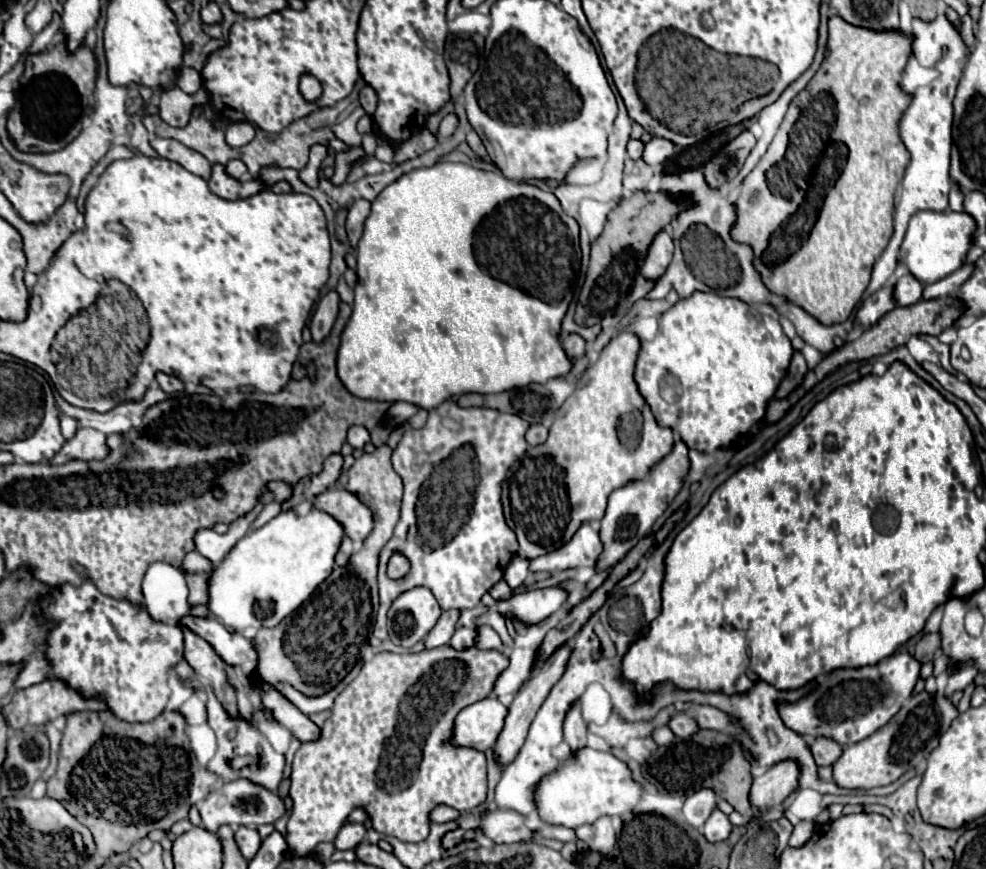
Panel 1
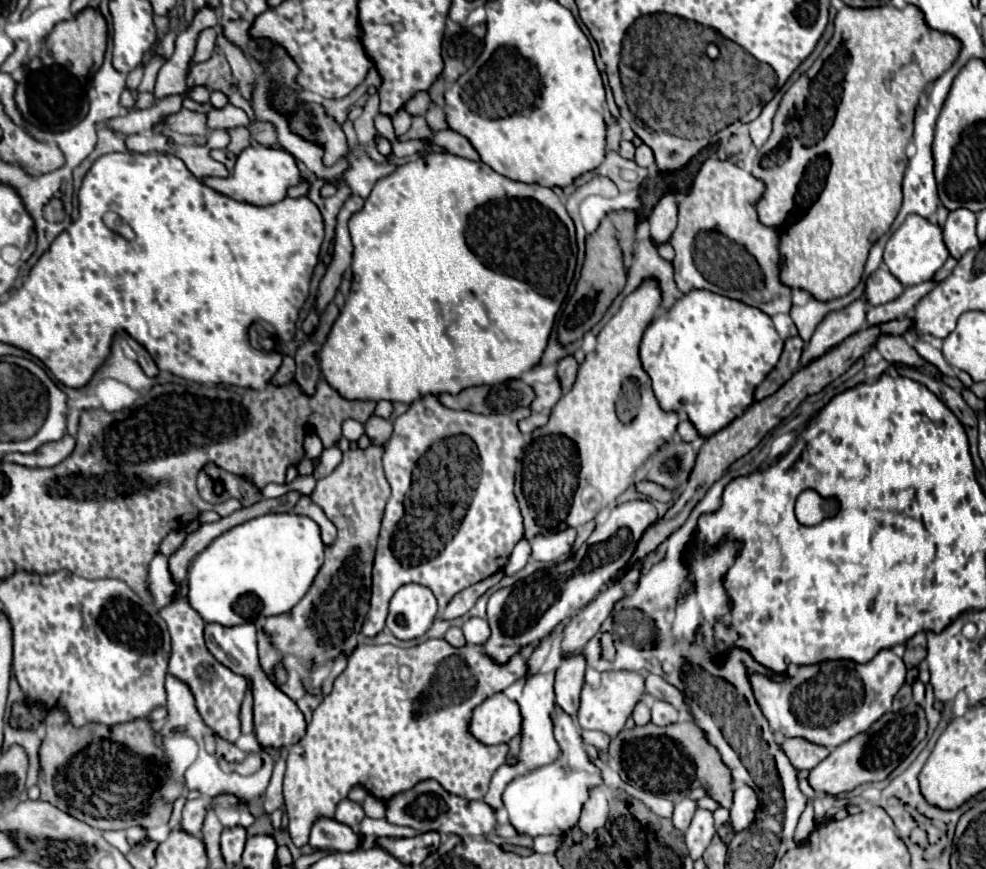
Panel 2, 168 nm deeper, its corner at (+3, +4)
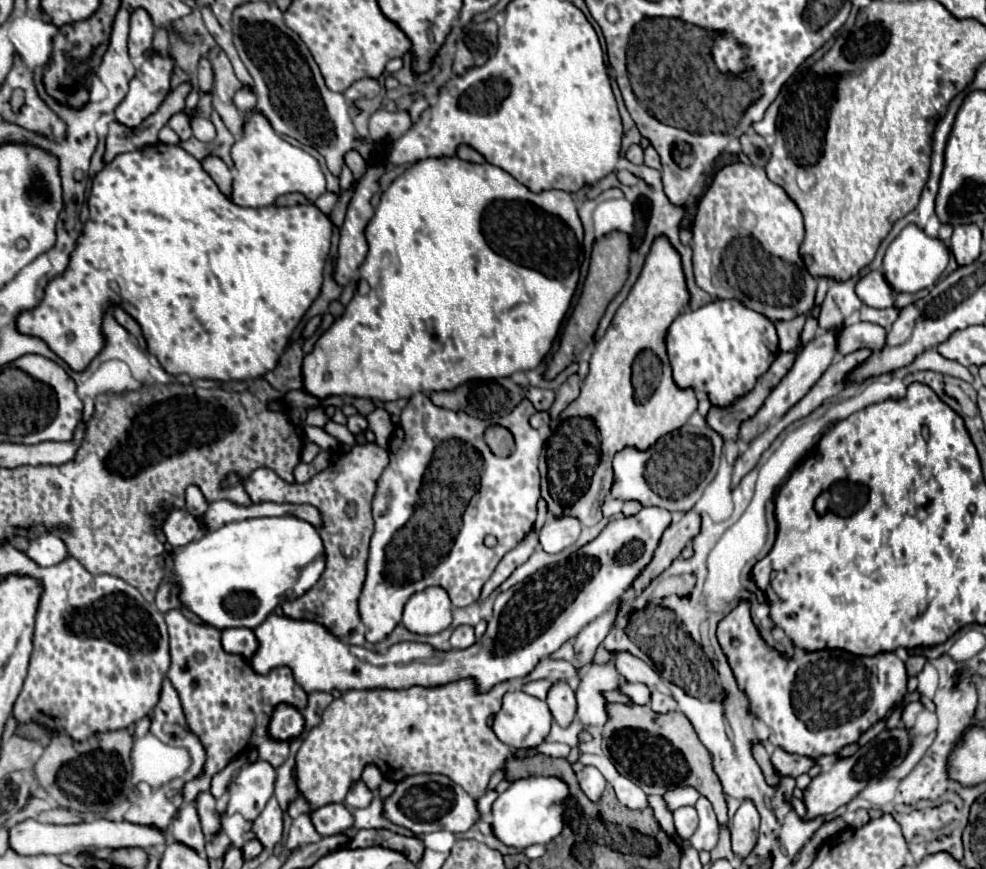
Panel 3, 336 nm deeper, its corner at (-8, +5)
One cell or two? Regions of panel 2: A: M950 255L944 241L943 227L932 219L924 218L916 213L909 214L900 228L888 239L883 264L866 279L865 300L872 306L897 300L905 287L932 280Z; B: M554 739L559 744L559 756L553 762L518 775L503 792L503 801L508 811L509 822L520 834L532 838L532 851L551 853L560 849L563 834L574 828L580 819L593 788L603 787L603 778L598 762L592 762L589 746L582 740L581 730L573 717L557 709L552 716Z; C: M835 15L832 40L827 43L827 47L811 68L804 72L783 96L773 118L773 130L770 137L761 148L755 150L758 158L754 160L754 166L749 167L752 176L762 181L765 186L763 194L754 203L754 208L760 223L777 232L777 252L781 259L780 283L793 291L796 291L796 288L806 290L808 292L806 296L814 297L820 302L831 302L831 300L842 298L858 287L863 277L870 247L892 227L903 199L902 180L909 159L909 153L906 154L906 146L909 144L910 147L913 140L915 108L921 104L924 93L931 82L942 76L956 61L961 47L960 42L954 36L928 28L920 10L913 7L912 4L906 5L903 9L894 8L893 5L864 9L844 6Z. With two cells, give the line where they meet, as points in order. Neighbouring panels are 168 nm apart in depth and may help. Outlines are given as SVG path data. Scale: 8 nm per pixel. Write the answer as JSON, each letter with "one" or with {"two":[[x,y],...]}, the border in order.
{"A":{"two":[[883,264],[893,275],[905,286]]},"B":{"two":[[562,835],[540,834],[532,840]]},"C":"one"}

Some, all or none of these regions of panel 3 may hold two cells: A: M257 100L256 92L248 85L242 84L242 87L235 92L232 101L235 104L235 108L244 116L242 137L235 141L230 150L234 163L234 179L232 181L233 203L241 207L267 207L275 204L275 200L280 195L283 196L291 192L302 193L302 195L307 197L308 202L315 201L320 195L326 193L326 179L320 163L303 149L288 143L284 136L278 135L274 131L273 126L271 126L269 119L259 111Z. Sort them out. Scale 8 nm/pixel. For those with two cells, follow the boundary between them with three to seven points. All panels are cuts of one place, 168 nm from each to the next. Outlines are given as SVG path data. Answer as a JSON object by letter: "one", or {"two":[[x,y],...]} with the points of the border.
{"A":"one"}

